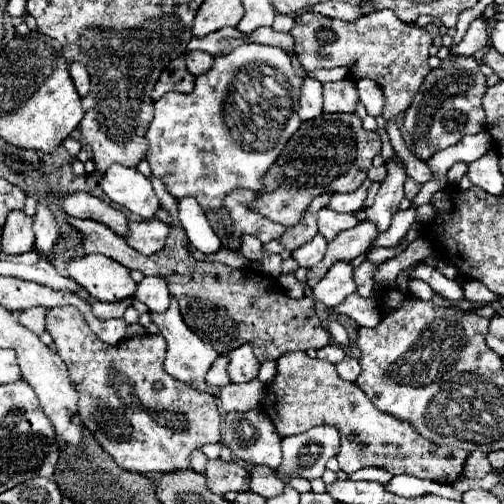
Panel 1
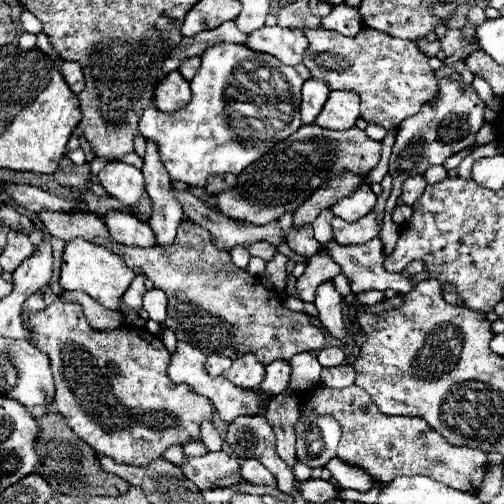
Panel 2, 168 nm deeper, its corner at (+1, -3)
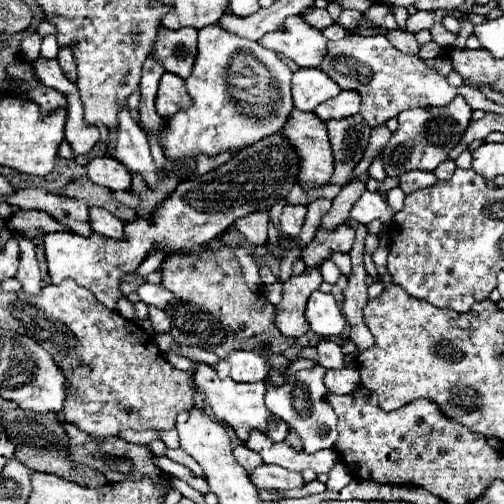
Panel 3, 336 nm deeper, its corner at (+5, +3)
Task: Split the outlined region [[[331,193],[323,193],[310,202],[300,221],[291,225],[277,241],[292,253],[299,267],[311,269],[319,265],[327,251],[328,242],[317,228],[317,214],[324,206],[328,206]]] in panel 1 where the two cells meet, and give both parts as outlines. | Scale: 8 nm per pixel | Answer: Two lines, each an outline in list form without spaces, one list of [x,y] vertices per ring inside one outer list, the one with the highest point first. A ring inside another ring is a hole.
[[[323,193],[322,196],[317,196],[310,202],[310,206],[303,213],[300,221],[288,227],[286,232],[277,239],[284,249],[293,253],[294,250],[308,243],[318,234],[317,214],[322,207],[328,206],[330,198],[331,193]]]
[[[318,232],[311,241],[294,250],[291,257],[296,260],[299,267],[303,267],[307,270],[311,269],[315,267],[315,265],[319,265],[322,261],[327,251],[326,246],[328,242],[329,241]]]

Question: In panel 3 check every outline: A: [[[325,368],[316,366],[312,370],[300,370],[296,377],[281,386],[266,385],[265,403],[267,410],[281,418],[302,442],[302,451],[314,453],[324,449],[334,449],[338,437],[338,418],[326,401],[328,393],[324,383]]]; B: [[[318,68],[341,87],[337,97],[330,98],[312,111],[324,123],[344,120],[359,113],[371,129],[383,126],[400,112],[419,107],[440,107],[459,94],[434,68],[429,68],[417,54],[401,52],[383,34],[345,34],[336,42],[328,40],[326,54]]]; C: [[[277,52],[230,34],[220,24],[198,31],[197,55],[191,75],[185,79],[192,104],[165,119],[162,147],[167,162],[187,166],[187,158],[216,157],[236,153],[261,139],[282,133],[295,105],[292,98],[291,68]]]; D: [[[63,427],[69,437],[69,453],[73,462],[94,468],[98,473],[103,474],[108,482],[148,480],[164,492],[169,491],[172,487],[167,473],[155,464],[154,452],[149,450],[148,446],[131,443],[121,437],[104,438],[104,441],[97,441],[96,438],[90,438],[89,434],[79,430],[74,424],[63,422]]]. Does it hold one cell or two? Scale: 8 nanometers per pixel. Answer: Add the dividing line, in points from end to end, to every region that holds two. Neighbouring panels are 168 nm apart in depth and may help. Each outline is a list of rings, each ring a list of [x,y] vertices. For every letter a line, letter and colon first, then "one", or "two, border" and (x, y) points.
A: one
B: two, border (342, 89), (354, 90), (358, 94), (360, 98), (358, 112)
C: one
D: one

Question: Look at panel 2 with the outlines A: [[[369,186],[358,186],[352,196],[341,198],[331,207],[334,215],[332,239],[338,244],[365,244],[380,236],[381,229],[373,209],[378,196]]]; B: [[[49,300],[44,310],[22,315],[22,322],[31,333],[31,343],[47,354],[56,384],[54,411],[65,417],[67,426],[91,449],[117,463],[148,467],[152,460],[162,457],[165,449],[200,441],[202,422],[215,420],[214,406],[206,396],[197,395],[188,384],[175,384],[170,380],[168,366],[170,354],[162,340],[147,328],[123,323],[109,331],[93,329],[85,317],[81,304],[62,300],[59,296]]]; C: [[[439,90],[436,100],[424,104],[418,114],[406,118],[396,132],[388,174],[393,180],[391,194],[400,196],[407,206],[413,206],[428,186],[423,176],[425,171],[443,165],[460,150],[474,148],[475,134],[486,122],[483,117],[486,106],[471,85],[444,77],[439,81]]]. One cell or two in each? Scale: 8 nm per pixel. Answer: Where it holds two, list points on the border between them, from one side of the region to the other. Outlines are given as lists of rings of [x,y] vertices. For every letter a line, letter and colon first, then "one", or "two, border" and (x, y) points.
A: two, border (373, 211), (352, 221), (347, 221), (337, 215), (334, 216)
B: one
C: two, border (422, 175), (412, 174), (401, 185), (401, 196)

